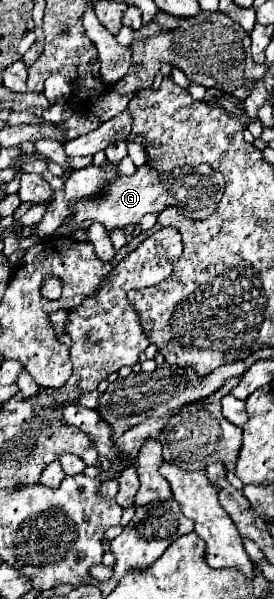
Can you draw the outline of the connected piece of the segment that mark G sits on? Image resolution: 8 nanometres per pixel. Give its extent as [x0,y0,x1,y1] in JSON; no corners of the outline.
[64,165,224,229]

